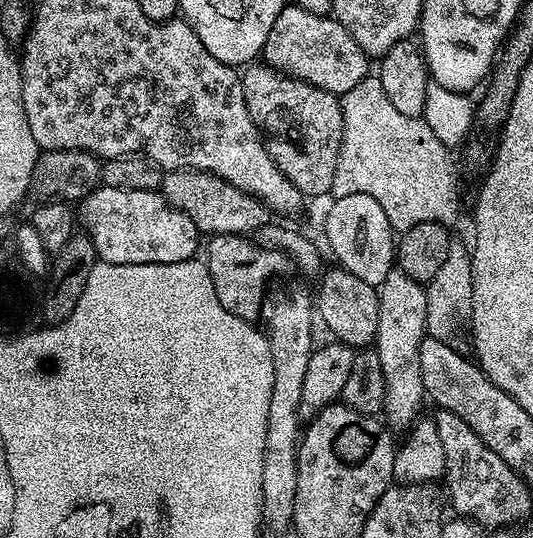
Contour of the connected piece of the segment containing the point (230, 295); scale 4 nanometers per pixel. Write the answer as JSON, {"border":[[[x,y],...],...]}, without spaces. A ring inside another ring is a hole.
{"border":[[[248,235],[214,236],[208,242],[207,263],[219,302],[223,302],[223,307],[231,310],[231,314],[250,322],[256,321],[262,315],[262,305],[266,302],[265,287],[269,284],[269,275],[287,263],[286,257],[280,251],[261,247]]]}

